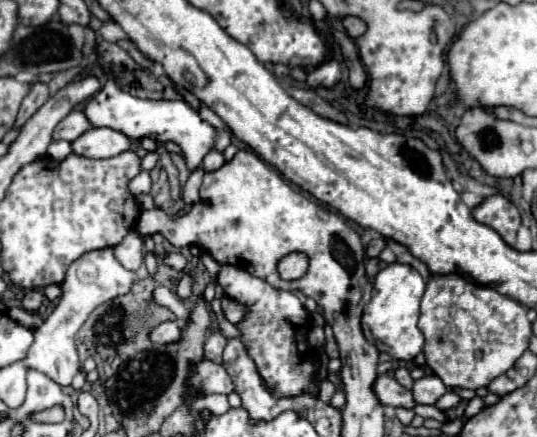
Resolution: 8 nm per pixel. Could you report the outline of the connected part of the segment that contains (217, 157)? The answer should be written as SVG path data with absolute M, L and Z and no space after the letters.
M209 152L205 158L203 158L203 170L205 172L215 172L215 170L219 170L221 166L223 166L223 154L221 152Z

